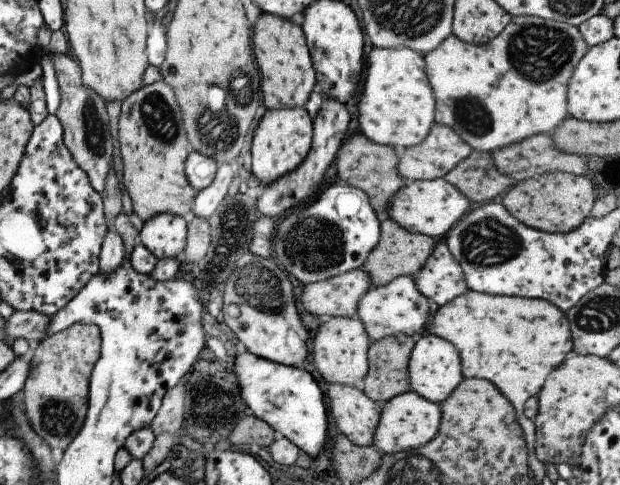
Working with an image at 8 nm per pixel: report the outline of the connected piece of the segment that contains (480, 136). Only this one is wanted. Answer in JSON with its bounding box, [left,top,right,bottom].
[423,16,588,152]

